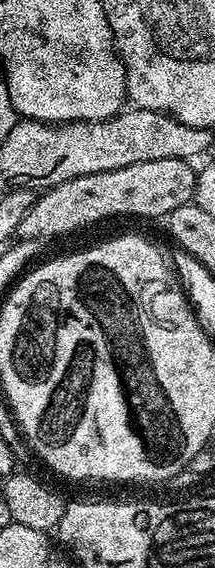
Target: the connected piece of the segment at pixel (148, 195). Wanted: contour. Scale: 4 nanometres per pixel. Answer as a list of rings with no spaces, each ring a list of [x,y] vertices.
[[[150,159],[150,163],[134,163],[114,171],[102,171],[75,177],[45,189],[36,202],[22,215],[16,237],[26,241],[40,241],[44,237],[64,237],[75,229],[84,229],[107,217],[160,217],[174,207],[182,207],[193,200],[197,170],[182,159]]]

